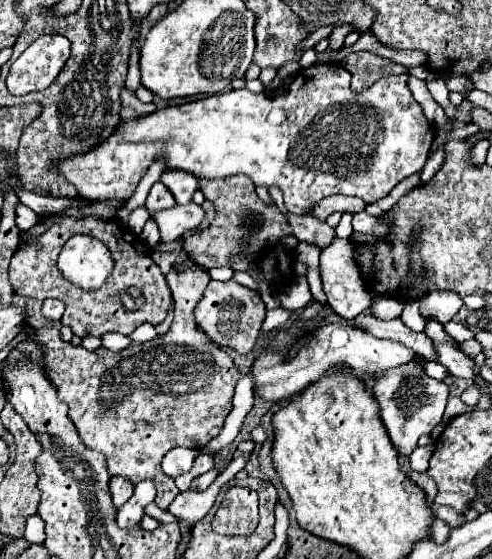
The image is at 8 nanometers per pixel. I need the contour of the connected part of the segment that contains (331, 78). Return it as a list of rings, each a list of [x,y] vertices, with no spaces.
[[[316,63],[314,67],[308,67],[304,69],[304,75],[298,73],[290,85],[286,87],[286,93],[260,93],[260,95],[254,95],[250,93],[248,89],[232,89],[232,91],[226,91],[226,93],[218,93],[218,95],[212,95],[212,97],[204,97],[204,99],[198,99],[198,101],[190,101],[190,103],[184,103],[184,105],[172,105],[172,107],[164,107],[164,109],[158,109],[146,117],[136,117],[132,121],[120,121],[116,125],[116,131],[104,139],[102,143],[98,143],[96,147],[92,147],[90,151],[86,153],[78,153],[74,157],[68,157],[68,159],[62,159],[56,163],[56,169],[58,173],[68,181],[72,183],[76,189],[78,189],[78,195],[86,201],[128,201],[140,179],[148,173],[150,165],[154,163],[154,159],[162,159],[164,163],[164,169],[166,171],[186,171],[186,173],[192,173],[194,177],[198,179],[222,179],[222,177],[230,177],[230,175],[248,175],[254,185],[264,185],[266,189],[270,187],[278,187],[282,193],[284,193],[284,203],[286,203],[286,209],[290,213],[306,213],[314,207],[314,203],[318,203],[320,199],[324,197],[330,197],[334,193],[342,193],[342,195],[352,195],[352,197],[360,197],[364,199],[366,203],[374,203],[382,197],[386,197],[392,187],[396,183],[400,183],[402,179],[414,175],[414,173],[420,173],[424,163],[426,163],[426,157],[428,157],[428,149],[430,149],[430,143],[434,139],[434,129],[432,125],[426,121],[424,113],[422,113],[422,107],[420,103],[412,97],[410,89],[408,89],[408,75],[388,75],[388,77],[382,77],[378,79],[370,89],[366,89],[362,95],[356,95],[352,93],[350,89],[350,71],[346,71],[340,63]]]

